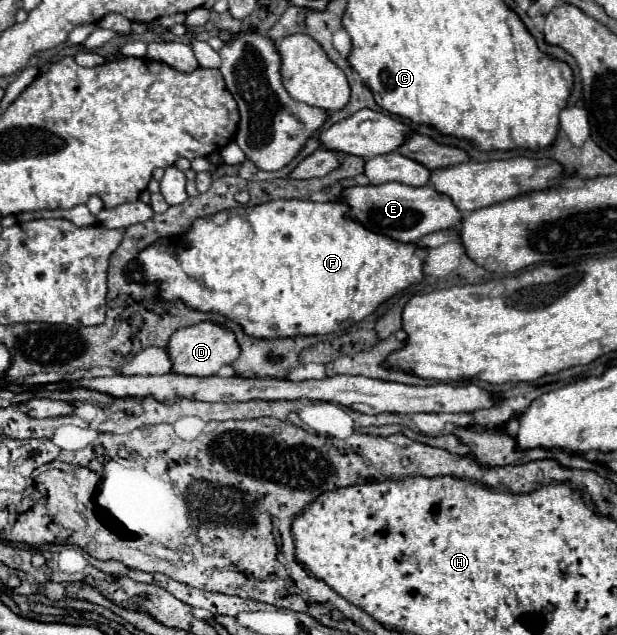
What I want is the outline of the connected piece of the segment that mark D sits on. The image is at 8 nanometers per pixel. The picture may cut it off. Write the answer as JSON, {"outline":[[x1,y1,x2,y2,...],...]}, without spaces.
{"outline":[[202,321,184,329,178,329,170,341,168,341,168,355,174,363,172,371,180,375,200,375,210,377,216,375,222,365,230,365,240,355,240,345,236,341,236,335,212,321]]}

